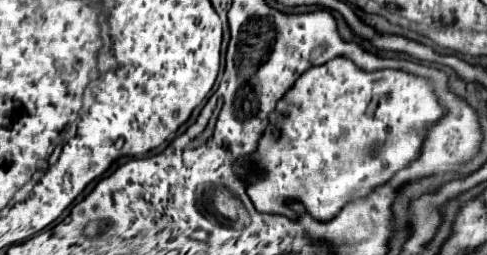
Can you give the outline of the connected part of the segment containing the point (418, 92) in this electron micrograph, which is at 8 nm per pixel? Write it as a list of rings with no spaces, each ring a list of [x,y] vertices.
[[[335,57],[331,61],[327,61],[325,65],[317,65],[313,69],[307,69],[297,81],[295,85],[277,101],[273,113],[269,115],[269,125],[267,129],[263,131],[263,137],[259,141],[259,147],[257,151],[253,151],[249,157],[247,157],[247,167],[249,169],[259,169],[257,171],[249,171],[243,175],[243,181],[245,181],[245,189],[247,189],[247,195],[251,197],[255,209],[259,213],[273,213],[273,215],[287,215],[289,219],[297,221],[299,219],[299,213],[289,209],[289,201],[299,201],[305,205],[305,211],[317,219],[317,221],[331,221],[335,215],[339,215],[341,207],[347,205],[349,201],[353,199],[359,199],[359,197],[367,197],[373,189],[385,185],[397,171],[409,167],[409,163],[413,163],[415,159],[419,159],[421,155],[421,147],[425,143],[425,131],[429,127],[433,127],[435,123],[439,123],[443,119],[443,115],[447,113],[447,109],[439,103],[437,99],[437,93],[433,89],[433,83],[431,79],[427,77],[419,77],[419,75],[413,75],[413,73],[407,73],[403,69],[379,69],[379,71],[363,71],[359,69],[351,59],[347,57]]]

